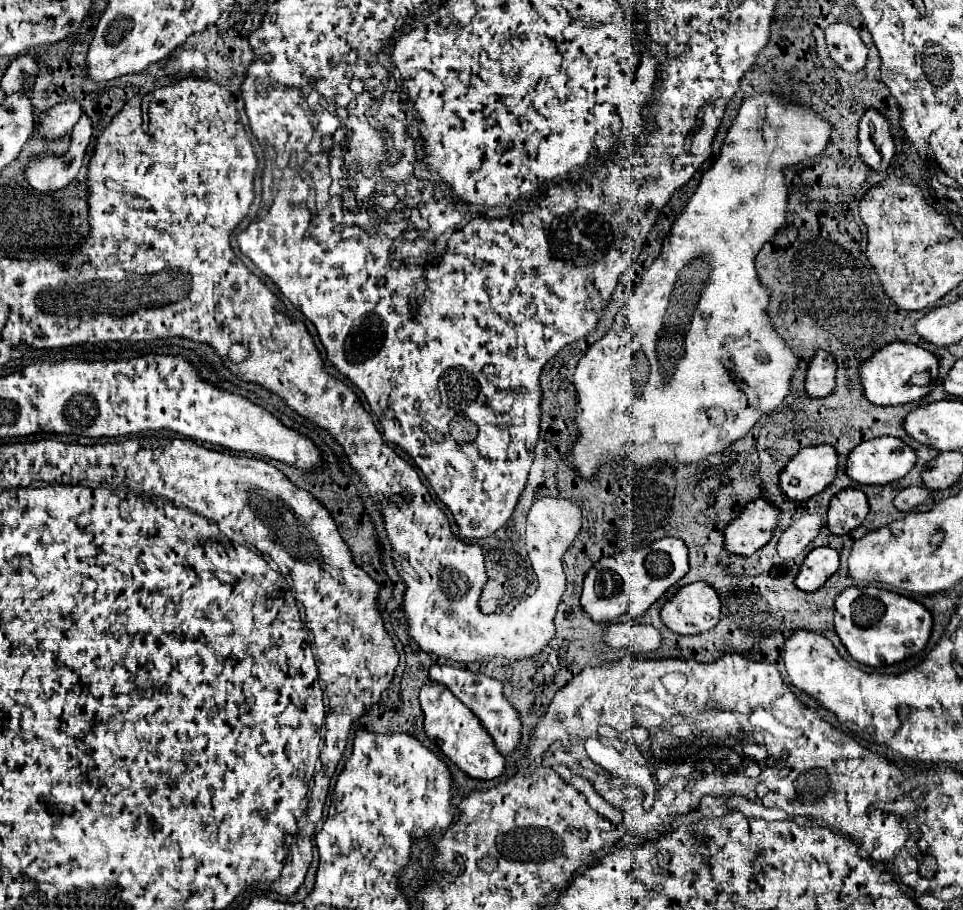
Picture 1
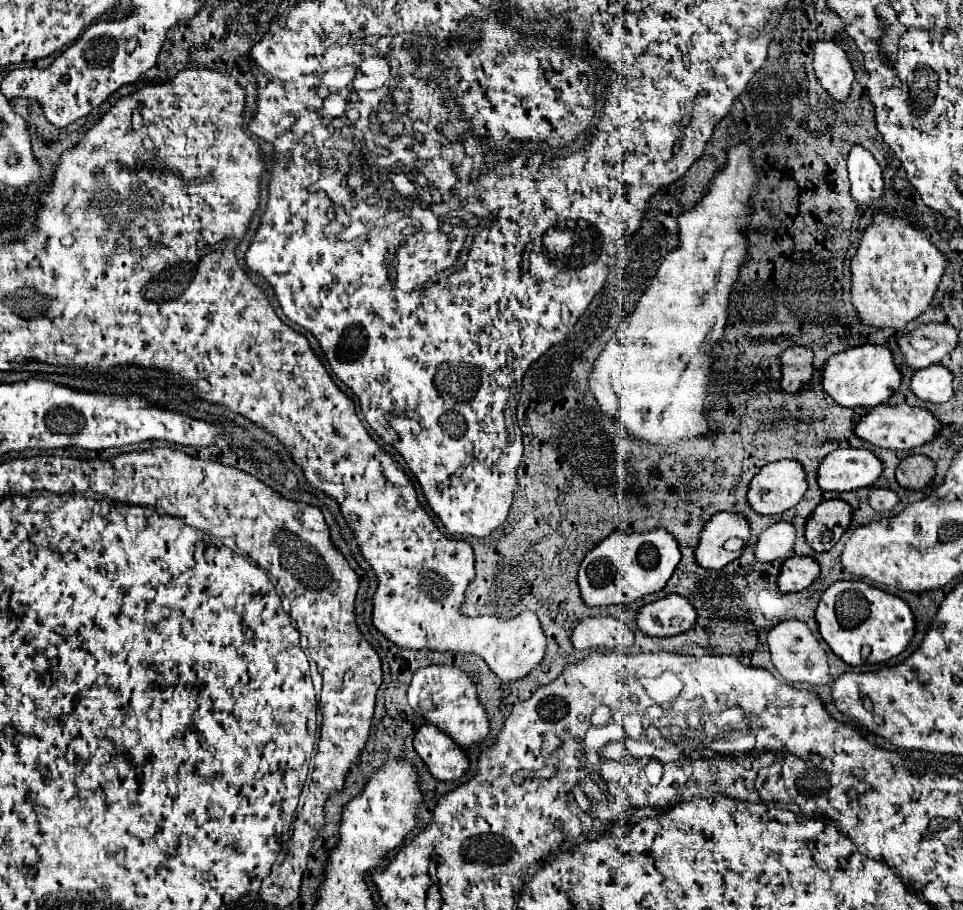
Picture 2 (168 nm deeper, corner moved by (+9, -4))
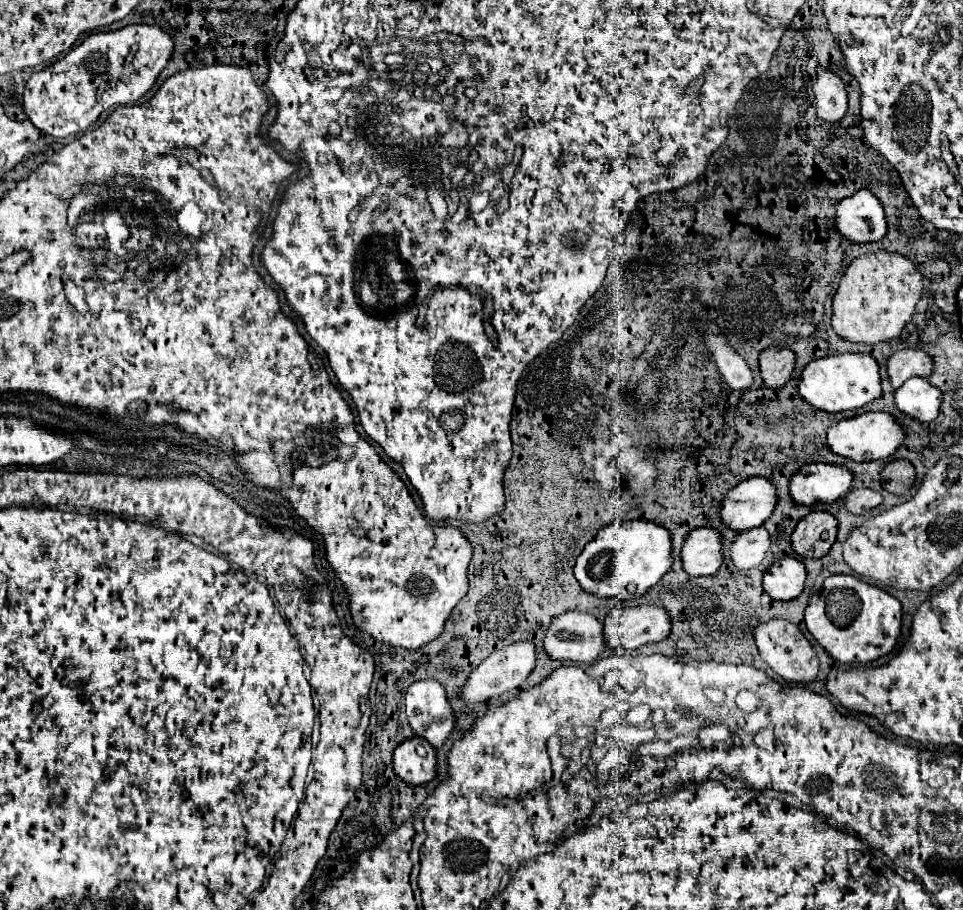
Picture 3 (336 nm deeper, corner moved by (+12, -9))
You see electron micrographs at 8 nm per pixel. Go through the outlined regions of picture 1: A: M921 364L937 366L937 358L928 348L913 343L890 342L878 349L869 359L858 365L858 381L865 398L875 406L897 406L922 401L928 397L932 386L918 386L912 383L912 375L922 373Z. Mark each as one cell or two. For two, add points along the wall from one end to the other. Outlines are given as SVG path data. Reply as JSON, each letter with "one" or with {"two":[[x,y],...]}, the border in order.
{"A":"one"}

